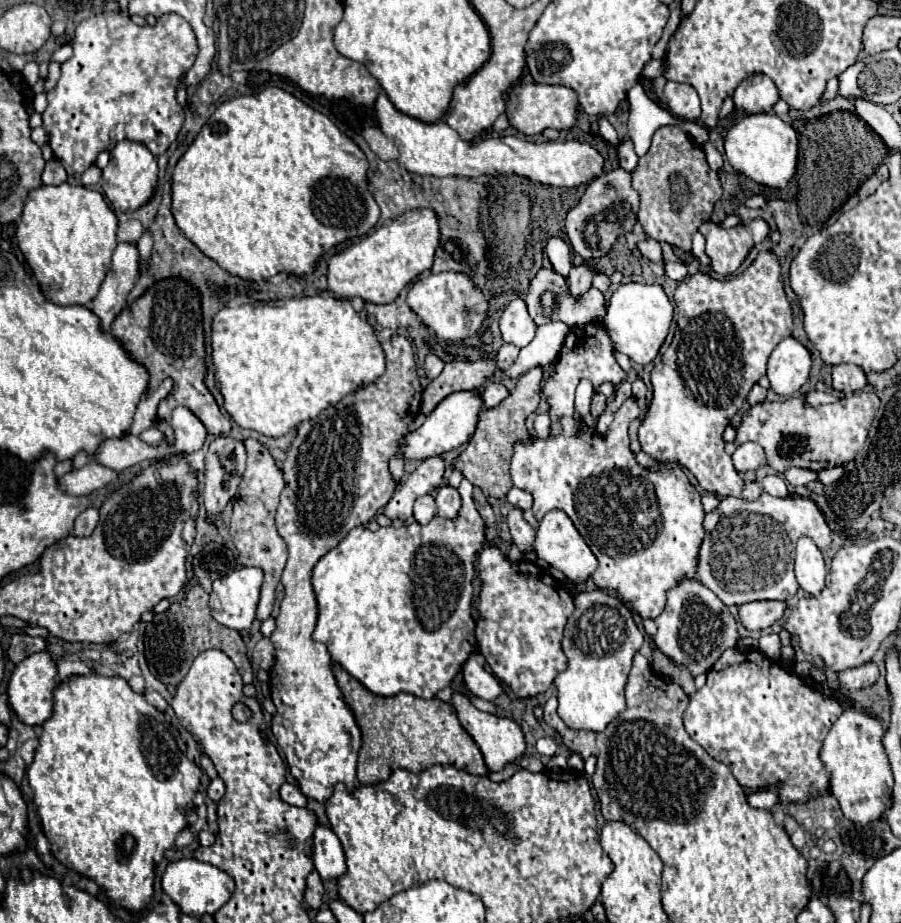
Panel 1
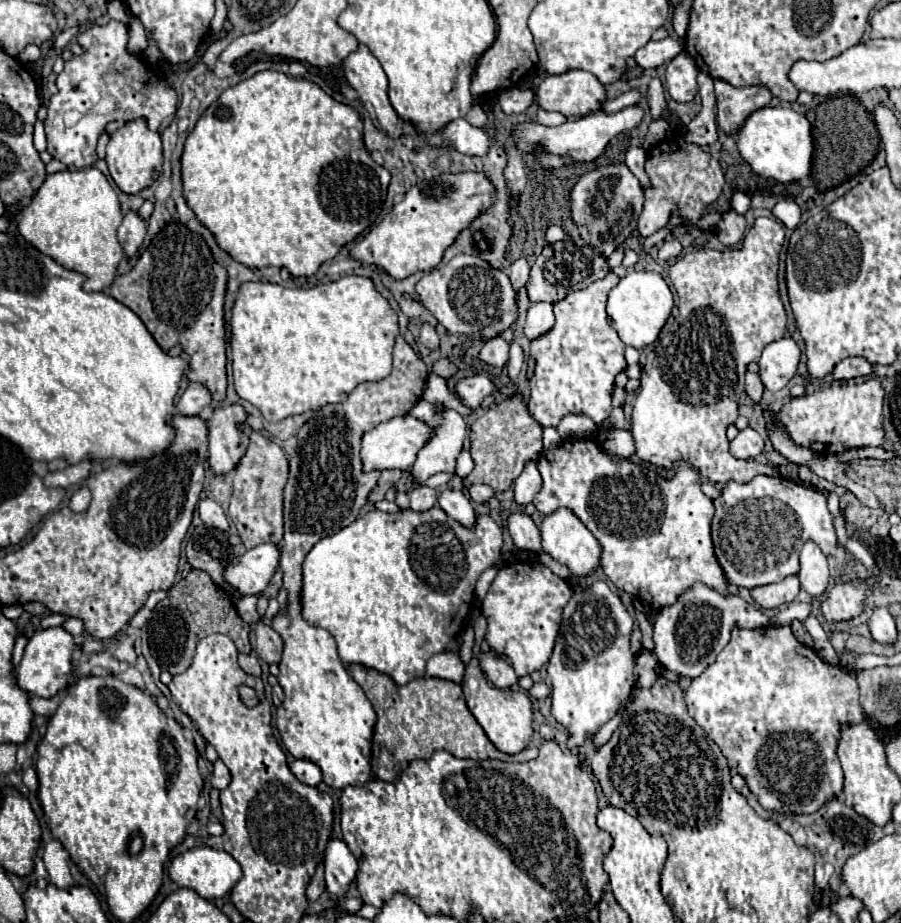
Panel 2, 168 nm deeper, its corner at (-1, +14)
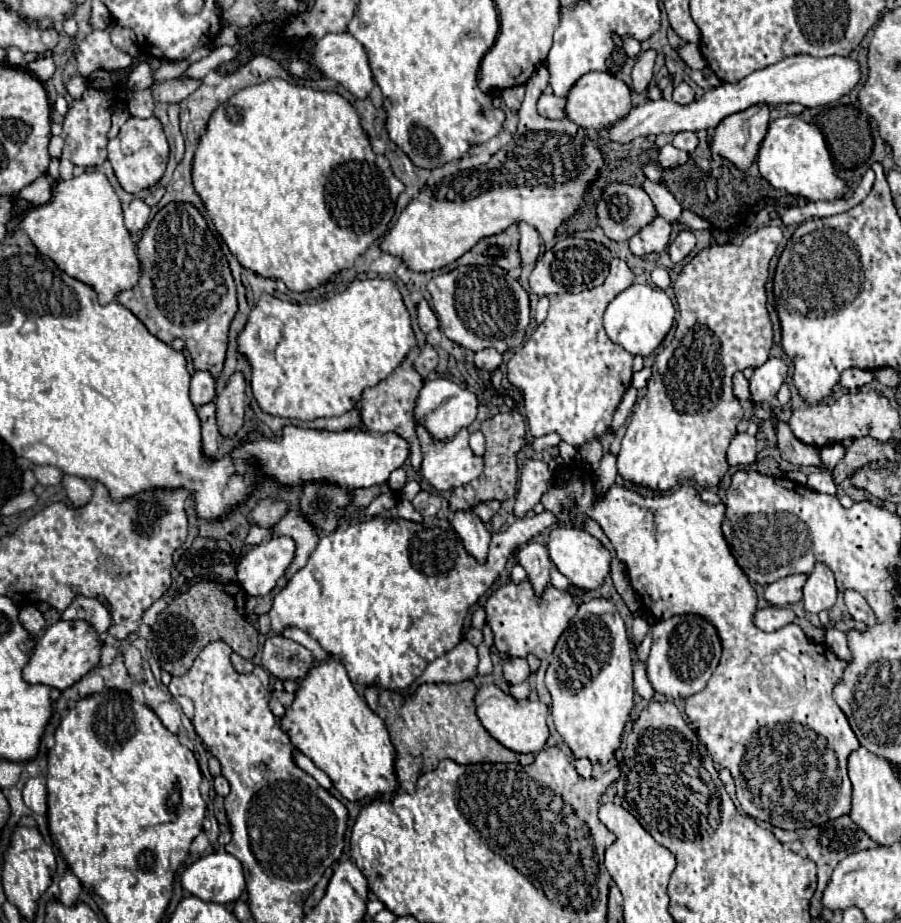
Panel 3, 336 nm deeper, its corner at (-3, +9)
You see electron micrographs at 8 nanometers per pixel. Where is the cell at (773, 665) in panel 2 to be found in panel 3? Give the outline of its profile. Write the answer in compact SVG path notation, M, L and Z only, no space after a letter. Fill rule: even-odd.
M564 471L562 475L558 475L554 479L554 485L542 495L542 501L546 511L554 513L558 517L558 523L570 527L570 525L578 525L582 527L586 519L594 519L602 531L606 533L606 537L610 539L610 543L614 545L616 549L616 555L618 559L624 563L626 567L626 575L628 575L628 581L632 585L632 589L636 591L636 595L640 597L642 605L648 607L652 611L652 615L656 619L670 619L672 615L682 615L682 613L694 613L694 615L702 615L706 619L710 619L710 623L714 623L714 627L718 627L718 635L722 639L722 659L716 667L716 671L712 673L708 685L704 691L700 693L694 693L686 699L686 715L690 719L690 725L694 727L694 731L698 733L698 737L702 739L702 743L706 745L706 749L710 751L714 763L718 763L720 767L726 767L732 777L734 777L734 783L736 783L736 793L738 793L738 801L742 805L742 809L758 819L758 821L766 821L774 827L780 827L780 829L800 829L800 827L812 827L812 825L822 825L830 819L836 819L840 815L846 815L850 811L850 795L852 795L852 787L850 787L850 779L848 779L848 773L846 773L846 759L850 755L850 751L858 749L860 743L846 719L846 715L842 713L842 709L836 705L834 701L834 687L842 681L842 675L844 675L844 669L846 669L846 663L842 659L838 659L826 645L824 649L820 649L816 643L808 641L804 631L798 627L798 625L786 625L778 631L772 631L772 633L766 633L766 631L760 631L758 627L754 627L752 623L752 617L754 617L754 611L756 611L756 591L752 587L752 583L746 579L746 575L742 573L742 569L738 567L738 563L734 561L734 557L730 555L730 549L728 549L728 543L722 535L722 529L720 529L720 523L724 519L724 503L718 503L718 505L710 505L710 503L704 503L696 491L696 487L692 485L682 485L678 487L676 491L672 493L660 493L660 495L654 495L654 497L644 497L636 491L630 491L622 485L612 485L608 491L604 491L602 495L596 495L596 489L594 489L594 481L582 473L582 477L576 477L572 471ZM564 507L570 507L570 515L566 515L562 509Z

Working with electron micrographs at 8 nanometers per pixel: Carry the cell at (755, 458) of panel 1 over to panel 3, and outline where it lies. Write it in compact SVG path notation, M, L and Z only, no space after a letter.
M738 433L728 447L728 463L732 467L754 463L756 453L758 453L756 451L756 437L752 437L748 433Z

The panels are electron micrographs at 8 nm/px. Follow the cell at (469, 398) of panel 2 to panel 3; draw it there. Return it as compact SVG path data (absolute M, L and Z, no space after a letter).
M448 379L426 381L416 399L416 407L414 407L414 417L438 439L448 439L448 437L456 435L456 431L462 427L468 427L476 419L476 415L478 415L476 395L470 389L458 387L456 383L452 383Z

